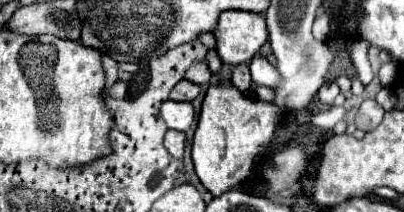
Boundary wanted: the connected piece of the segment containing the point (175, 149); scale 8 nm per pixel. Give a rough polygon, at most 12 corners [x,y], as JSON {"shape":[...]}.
{"shape":[[165,133],[165,147],[175,159],[183,159],[185,133]]}

